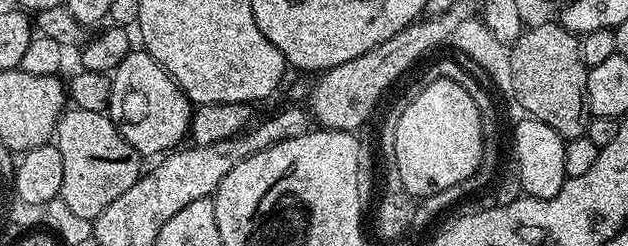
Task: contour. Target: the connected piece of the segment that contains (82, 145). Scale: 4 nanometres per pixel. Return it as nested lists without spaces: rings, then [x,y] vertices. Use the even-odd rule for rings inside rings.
[[[79,107],[63,110],[56,128],[56,146],[60,149],[60,157],[64,157],[64,185],[60,197],[64,205],[68,205],[72,213],[76,213],[76,217],[91,221],[97,219],[100,213],[104,213],[104,209],[108,209],[108,205],[112,205],[112,201],[116,201],[116,197],[120,197],[120,193],[132,189],[132,185],[144,171],[143,156],[121,135],[109,114],[100,111],[88,113],[88,109]]]

